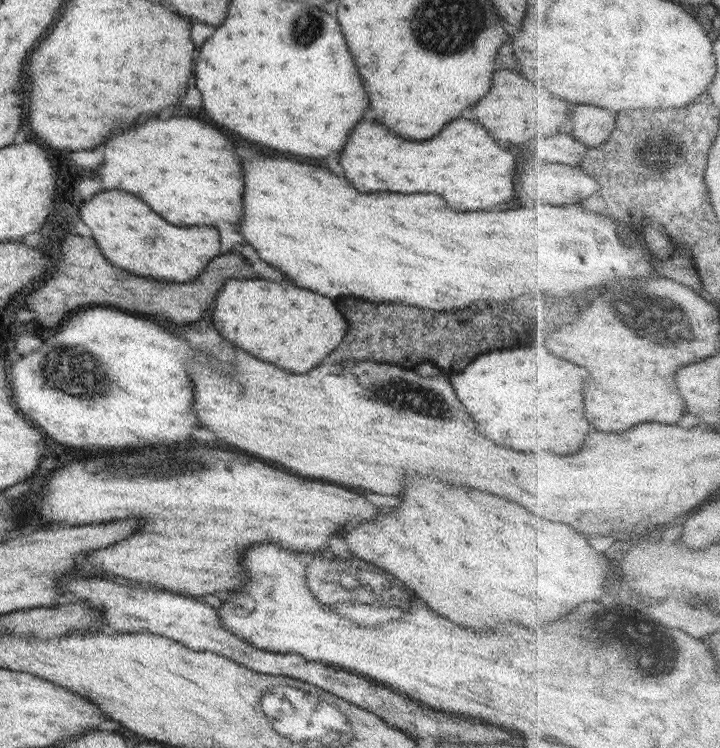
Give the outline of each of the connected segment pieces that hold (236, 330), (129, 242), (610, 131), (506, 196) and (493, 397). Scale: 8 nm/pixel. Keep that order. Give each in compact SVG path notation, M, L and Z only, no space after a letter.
M228 280L216 294L212 322L230 344L294 374L304 374L318 366L348 330L348 322L330 298L290 282L268 280Z
M110 190L100 192L80 206L80 218L92 230L106 260L132 274L154 278L162 282L190 282L204 266L220 254L220 236L216 228L192 226L180 228L162 220L140 198L132 194Z
M576 106L574 110L574 134L588 146L602 146L615 135L618 128L618 115L600 106Z
M458 118L452 120L448 126L434 140L426 142L412 142L396 136L386 126L376 122L360 122L340 154L340 166L344 168L346 178L354 184L356 190L368 192L400 192L400 194L416 194L416 192L432 192L446 200L448 208L456 212L474 212L474 210L492 210L498 204L510 202L514 198L514 166L516 158L512 152L498 146L484 126L478 122Z
M512 348L496 350L475 358L464 370L449 375L460 402L466 406L468 414L478 424L478 430L492 442L518 450L518 452L536 452L550 450L556 454L576 454L588 440L594 430L586 416L584 384L590 378L590 372L574 362L568 362L548 348Z

